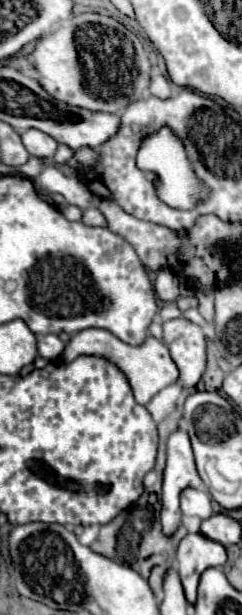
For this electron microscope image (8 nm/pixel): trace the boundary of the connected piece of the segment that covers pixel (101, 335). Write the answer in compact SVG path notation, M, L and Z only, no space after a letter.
M86 328L82 332L76 332L70 338L70 342L64 346L64 354L60 354L60 358L64 362L72 362L80 354L100 356L100 358L106 358L108 362L112 362L114 366L118 366L124 372L124 376L128 378L130 388L132 388L134 398L136 398L138 404L148 404L150 398L158 390L162 390L164 386L170 386L170 384L174 384L178 380L178 368L172 362L166 344L160 342L160 340L156 340L156 338L152 338L152 336L148 336L140 346L130 346L130 344L118 340L108 330L102 330L102 328Z

